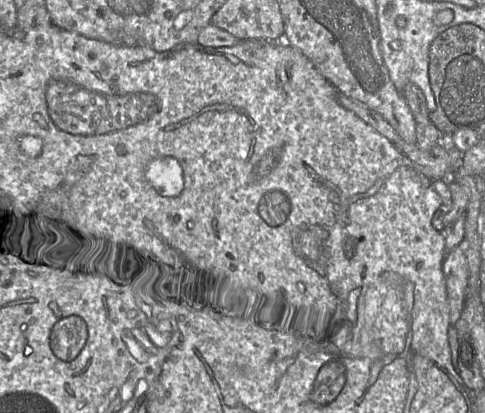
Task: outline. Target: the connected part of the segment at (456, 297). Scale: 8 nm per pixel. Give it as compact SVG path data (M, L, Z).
M463 242L445 255L443 273L450 307L450 324L455 325L464 309L469 280Z

